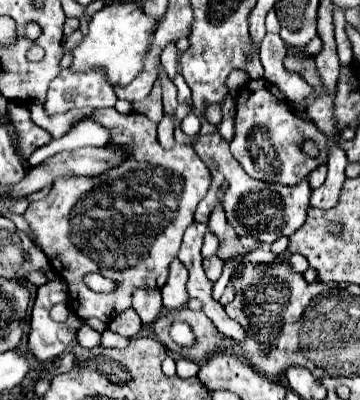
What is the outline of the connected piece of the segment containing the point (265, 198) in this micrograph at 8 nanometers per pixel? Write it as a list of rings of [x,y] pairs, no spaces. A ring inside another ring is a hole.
[[[220,134],[198,136],[194,142],[194,150],[204,160],[204,164],[208,164],[208,168],[212,172],[210,190],[208,190],[206,198],[198,204],[198,210],[194,216],[196,222],[208,222],[210,212],[214,210],[218,200],[224,200],[228,224],[232,224],[236,234],[238,236],[250,234],[256,240],[260,240],[262,244],[272,244],[280,236],[292,236],[306,222],[308,208],[310,208],[310,192],[312,192],[308,178],[304,178],[302,182],[298,182],[294,186],[282,186],[282,184],[254,180],[242,170],[240,162],[236,158],[232,158],[228,144],[220,138]],[[218,170],[220,170],[220,174],[218,174]],[[222,178],[226,178],[226,182],[228,182],[228,190],[224,192],[224,196],[220,194]]]

